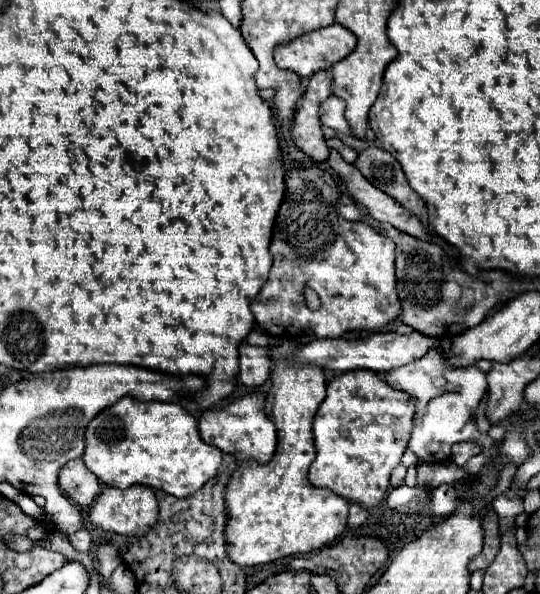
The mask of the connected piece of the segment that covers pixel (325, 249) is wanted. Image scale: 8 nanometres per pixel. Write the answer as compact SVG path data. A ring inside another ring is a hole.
M314 166L286 170L286 194L278 208L274 222L270 254L274 258L270 278L250 304L250 310L256 318L256 324L272 338L302 338L302 336L320 336L336 338L348 330L378 330L392 322L400 312L400 302L396 294L396 276L394 276L394 242L378 234L366 222L348 222L344 220L336 204L342 196L342 188L336 176ZM312 288L320 296L320 308L310 310L304 302L304 290Z

